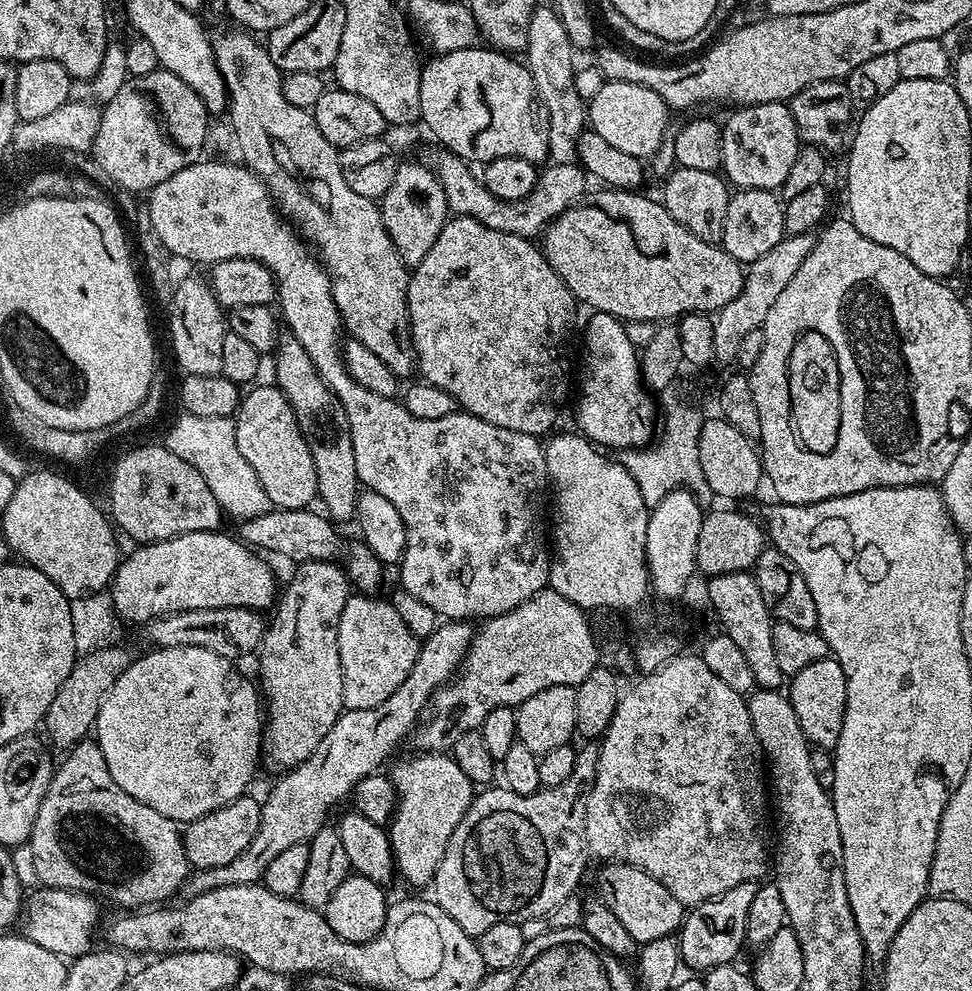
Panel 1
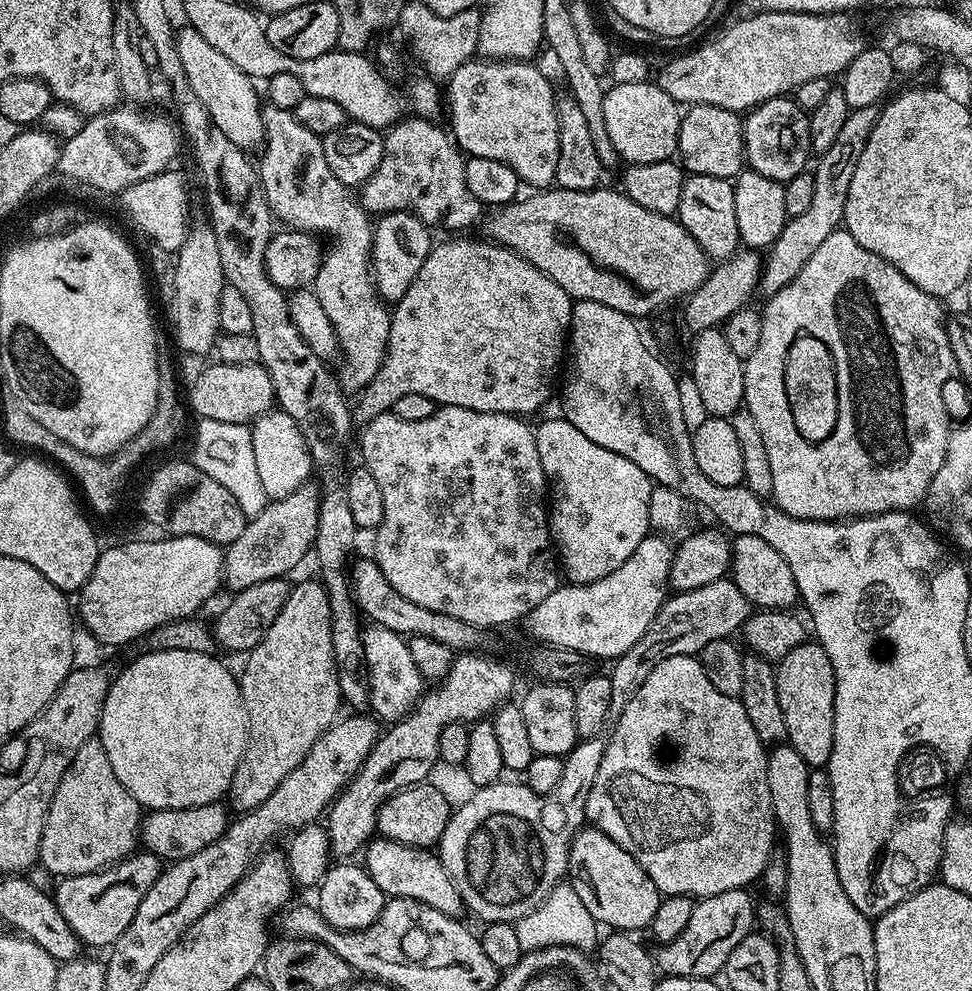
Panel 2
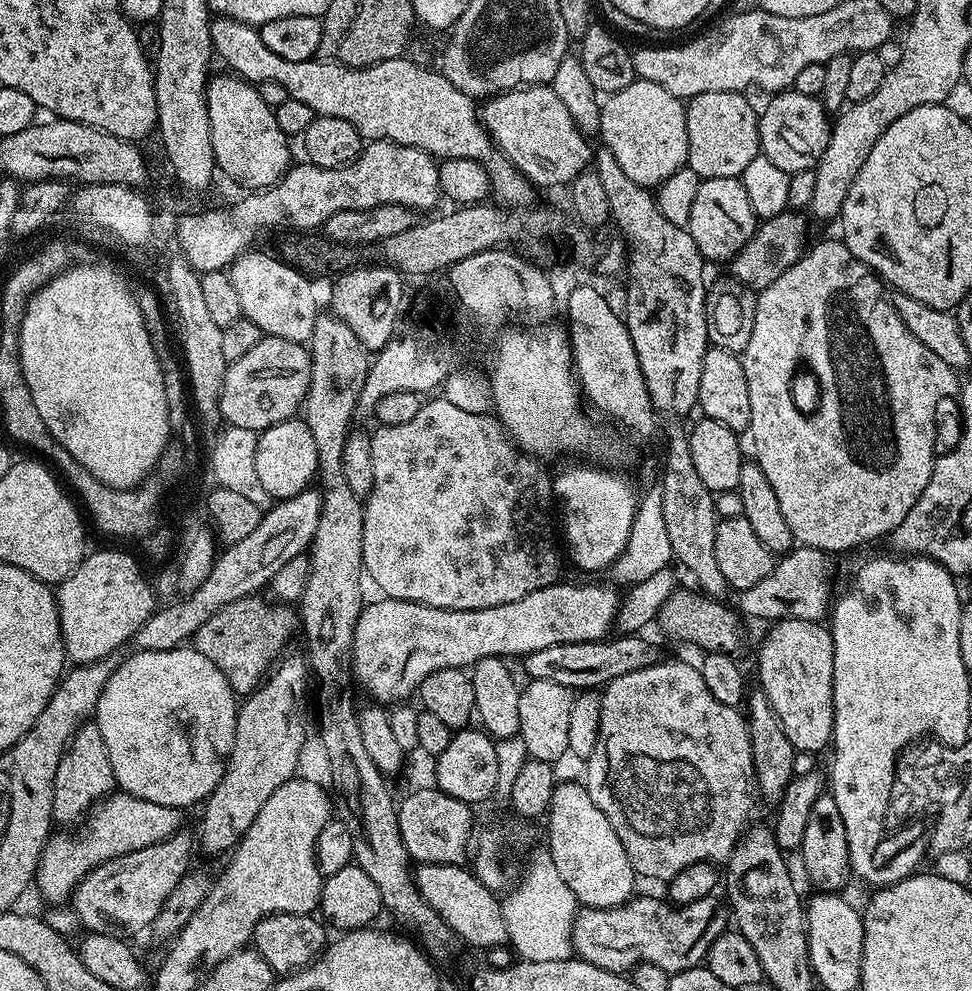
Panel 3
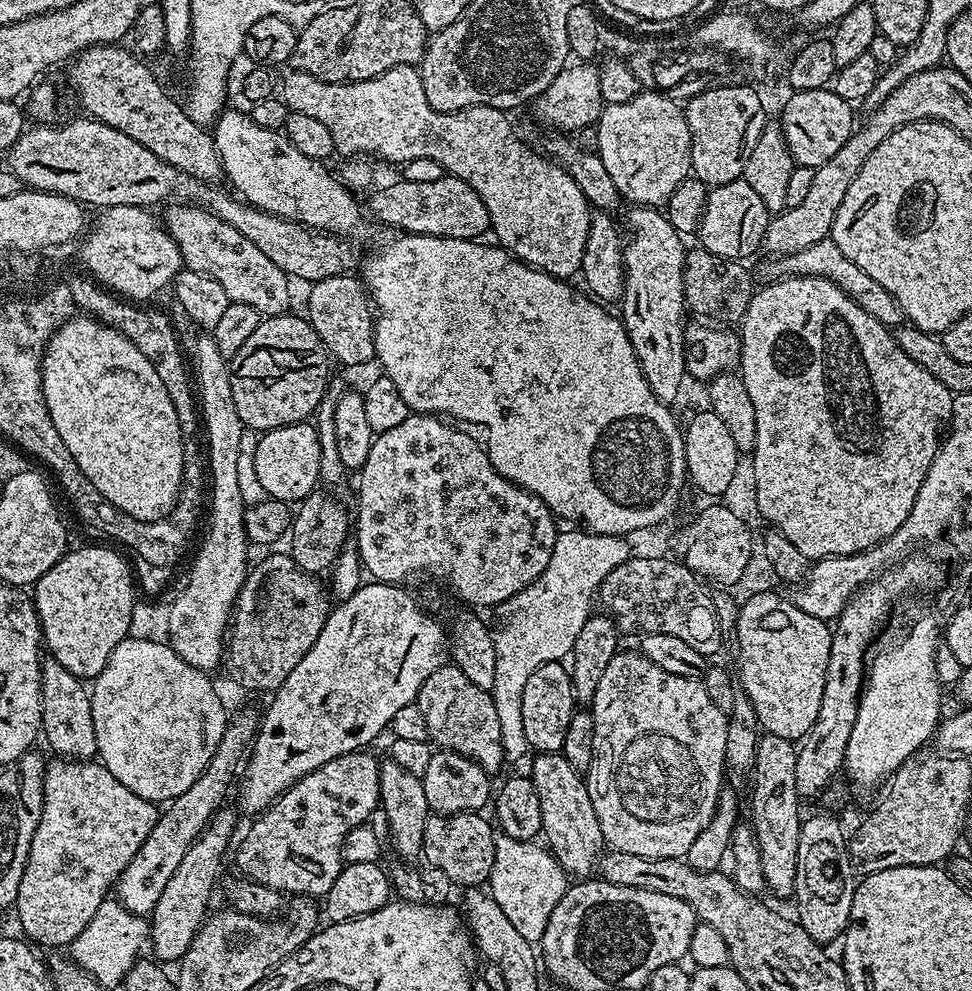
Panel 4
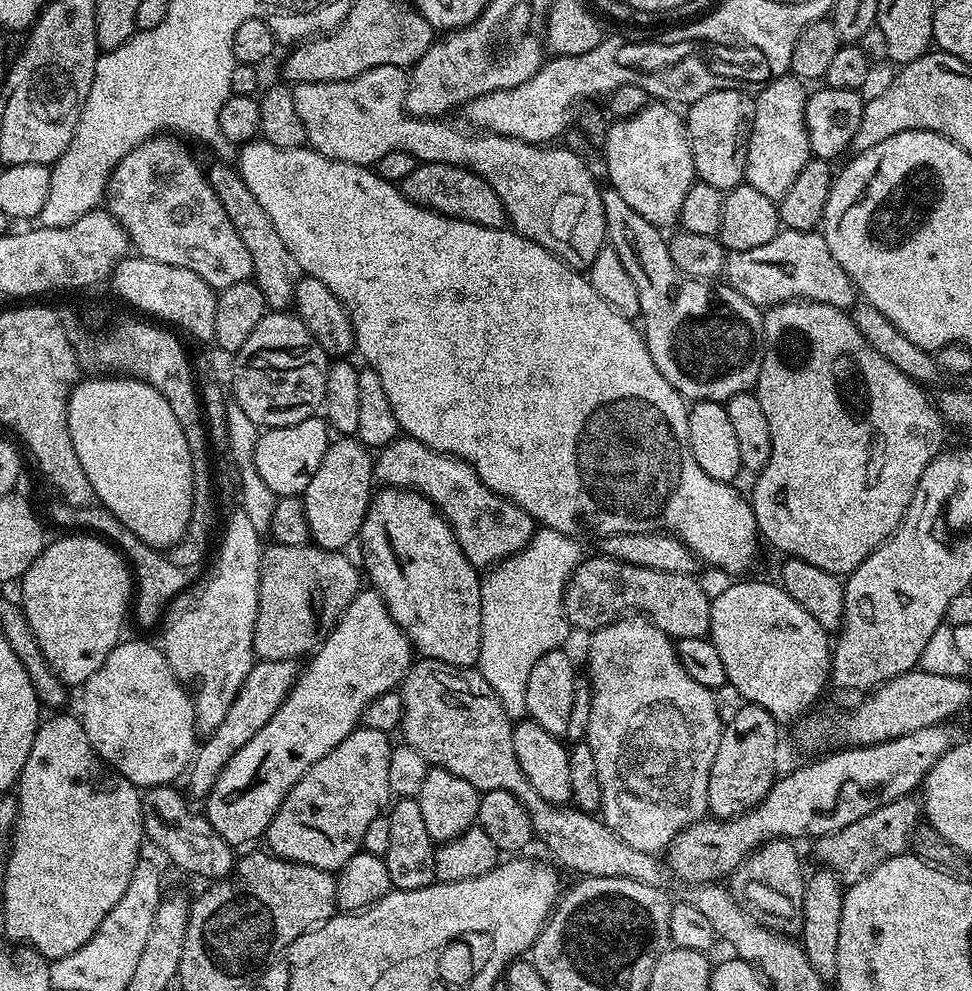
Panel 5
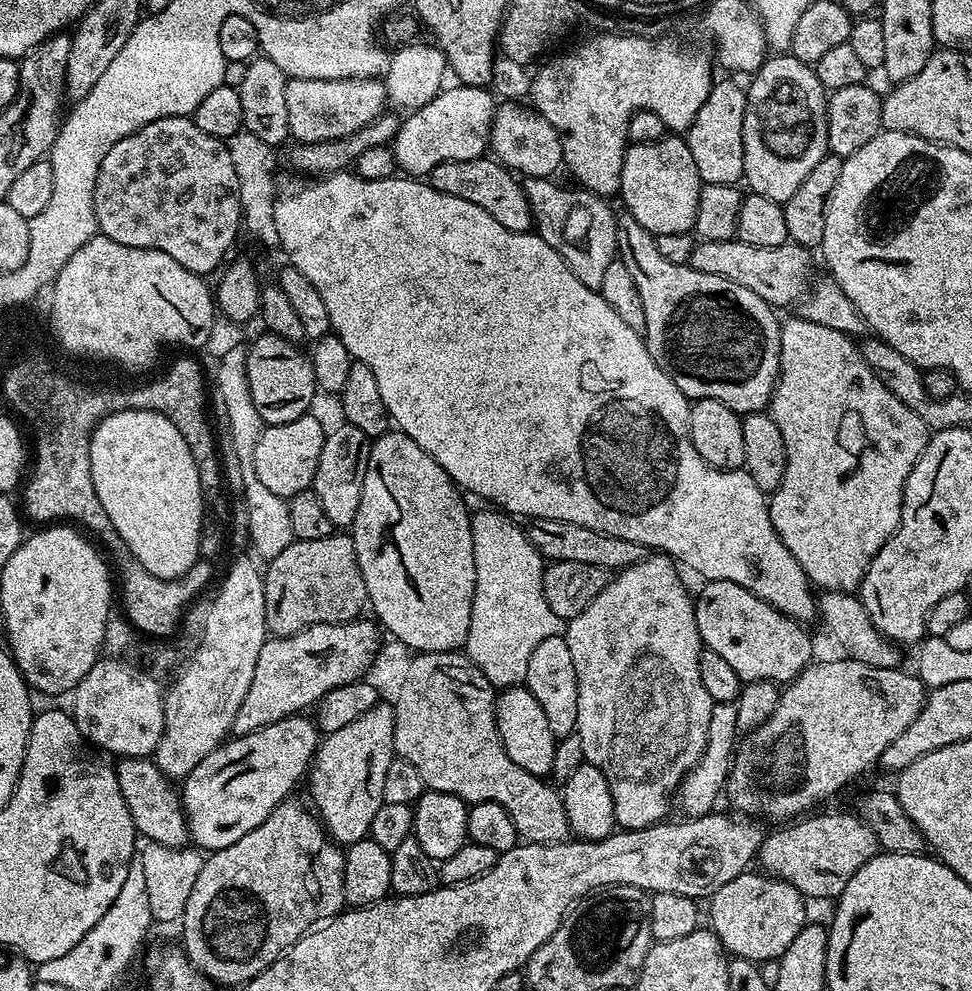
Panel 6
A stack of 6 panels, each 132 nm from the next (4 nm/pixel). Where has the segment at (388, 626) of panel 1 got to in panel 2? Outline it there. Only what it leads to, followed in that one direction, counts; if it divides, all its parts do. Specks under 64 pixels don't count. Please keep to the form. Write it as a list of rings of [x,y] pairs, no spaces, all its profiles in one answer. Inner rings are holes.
[[[377,624],[365,627],[363,633],[364,666],[368,677],[368,703],[371,711],[381,721],[401,720],[404,716],[412,713],[412,709],[424,695],[426,691],[425,678],[418,670],[418,666],[414,666],[414,654],[410,654],[405,637]]]

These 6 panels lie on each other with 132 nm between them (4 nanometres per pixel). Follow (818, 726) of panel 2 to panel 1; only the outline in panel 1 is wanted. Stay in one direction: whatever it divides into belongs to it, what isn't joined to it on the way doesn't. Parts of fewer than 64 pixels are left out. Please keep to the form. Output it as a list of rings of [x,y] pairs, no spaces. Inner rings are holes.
[[[831,655],[823,656],[818,662],[810,662],[810,666],[802,666],[802,670],[791,677],[790,684],[792,689],[787,689],[786,695],[794,706],[794,714],[809,745],[835,749],[846,714],[846,674],[842,674],[840,663]]]

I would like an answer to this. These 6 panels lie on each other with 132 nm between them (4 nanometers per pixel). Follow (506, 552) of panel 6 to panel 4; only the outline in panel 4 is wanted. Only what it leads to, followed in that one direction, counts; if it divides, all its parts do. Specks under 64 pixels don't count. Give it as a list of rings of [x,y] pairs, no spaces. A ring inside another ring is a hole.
[[[587,530],[561,531],[554,542],[554,554],[546,562],[546,570],[533,584],[499,605],[500,629],[494,632],[494,686],[492,701],[498,710],[498,727],[502,730],[505,761],[520,760],[529,755],[524,723],[522,694],[530,674],[546,662],[567,661],[582,626],[593,615],[592,600],[597,599],[602,582],[610,570],[622,566],[630,558],[628,540],[623,536],[599,536]]]

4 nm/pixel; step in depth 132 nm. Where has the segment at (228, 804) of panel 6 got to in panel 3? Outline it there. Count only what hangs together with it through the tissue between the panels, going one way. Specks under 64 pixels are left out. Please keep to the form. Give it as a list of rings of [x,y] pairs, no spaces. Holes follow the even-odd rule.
[[[557,582],[546,586],[542,590],[534,590],[534,594],[526,594],[526,598],[518,598],[518,602],[506,602],[506,606],[490,606],[489,608],[478,608],[476,611],[470,610],[450,610],[449,608],[435,608],[434,606],[426,606],[425,604],[415,604],[409,600],[389,600],[387,598],[379,598],[373,604],[365,603],[360,610],[360,617],[354,626],[354,638],[352,639],[352,674],[355,683],[361,684],[366,691],[369,692],[373,701],[379,702],[384,706],[392,706],[397,702],[404,702],[409,699],[408,695],[415,693],[419,689],[420,684],[430,674],[434,674],[438,670],[446,670],[447,668],[463,668],[471,669],[478,661],[487,656],[499,656],[501,658],[509,658],[508,656],[517,656],[523,658],[529,656],[534,650],[546,650],[546,646],[558,646],[562,642],[594,642],[595,640],[603,640],[613,631],[616,623],[616,612],[620,608],[621,597],[616,596],[617,589],[615,587],[607,588],[604,584],[564,584],[565,582]]]

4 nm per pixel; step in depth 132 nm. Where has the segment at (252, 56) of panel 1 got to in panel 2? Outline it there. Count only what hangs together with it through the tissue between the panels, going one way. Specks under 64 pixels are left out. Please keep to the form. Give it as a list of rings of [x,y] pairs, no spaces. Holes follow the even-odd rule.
[[[268,106],[263,109],[263,113],[264,143],[259,153],[260,160],[258,156],[260,185],[266,194],[266,202],[273,217],[279,223],[280,220],[284,223],[281,225],[297,232],[311,232],[332,239],[332,249],[329,247],[325,251],[324,261],[321,262],[316,275],[314,291],[318,302],[322,302],[322,310],[326,310],[327,316],[330,317],[330,326],[334,326],[334,334],[338,334],[342,357],[339,361],[340,372],[338,368],[339,384],[345,393],[359,394],[372,381],[374,374],[378,374],[386,358],[392,321],[389,305],[380,299],[376,292],[376,283],[372,280],[373,217],[361,206],[353,189],[334,178],[334,170],[330,170],[330,165],[326,162],[323,139],[316,136],[314,130],[306,130],[306,126],[298,122],[295,111]]]

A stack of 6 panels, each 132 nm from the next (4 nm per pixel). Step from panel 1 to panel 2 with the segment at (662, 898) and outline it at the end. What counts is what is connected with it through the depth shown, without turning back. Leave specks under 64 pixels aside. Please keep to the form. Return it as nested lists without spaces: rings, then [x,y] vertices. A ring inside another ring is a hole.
[[[591,826],[581,827],[572,839],[566,880],[596,919],[597,925],[609,924],[609,929],[629,934],[635,933],[635,928],[647,929],[651,925],[662,899],[654,882],[650,882],[650,874],[642,870],[640,863],[630,858],[614,838]]]

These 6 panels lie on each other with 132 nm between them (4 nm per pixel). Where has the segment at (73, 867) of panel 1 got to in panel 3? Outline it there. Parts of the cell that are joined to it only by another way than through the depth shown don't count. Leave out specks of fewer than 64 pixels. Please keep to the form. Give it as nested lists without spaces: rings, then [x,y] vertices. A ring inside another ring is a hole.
[[[85,722],[76,731],[68,749],[64,751],[63,758],[58,762],[58,770],[54,774],[54,790],[52,791],[52,818],[57,825],[72,824],[76,826],[83,821],[84,817],[92,810],[94,804],[99,804],[106,796],[113,795],[117,787],[114,778],[114,770],[110,766],[110,754],[106,754],[106,742],[102,738],[102,730],[98,730],[95,722]]]

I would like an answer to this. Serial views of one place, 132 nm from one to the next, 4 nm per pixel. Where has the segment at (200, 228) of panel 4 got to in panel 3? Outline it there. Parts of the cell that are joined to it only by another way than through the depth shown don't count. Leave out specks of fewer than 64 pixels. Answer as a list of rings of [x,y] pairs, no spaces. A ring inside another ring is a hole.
[[[256,251],[243,252],[227,269],[230,282],[234,282],[234,290],[238,293],[238,302],[242,302],[241,317],[254,322],[264,336],[277,336],[286,338],[286,342],[307,345],[314,334],[314,322],[318,315],[316,292],[307,280],[309,277],[275,255],[267,256]]]

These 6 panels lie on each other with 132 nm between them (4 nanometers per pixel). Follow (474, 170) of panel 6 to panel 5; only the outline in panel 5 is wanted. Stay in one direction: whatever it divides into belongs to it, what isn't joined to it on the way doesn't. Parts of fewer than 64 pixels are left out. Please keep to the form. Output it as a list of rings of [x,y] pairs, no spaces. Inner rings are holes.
[[[420,162],[417,163],[414,171],[406,174],[406,178],[400,181],[398,187],[400,193],[410,202],[435,212],[441,212],[444,216],[469,220],[487,228],[505,227],[504,207],[498,194],[494,194],[490,182],[486,182],[469,168],[459,168],[457,164],[446,162],[430,162],[429,164]]]

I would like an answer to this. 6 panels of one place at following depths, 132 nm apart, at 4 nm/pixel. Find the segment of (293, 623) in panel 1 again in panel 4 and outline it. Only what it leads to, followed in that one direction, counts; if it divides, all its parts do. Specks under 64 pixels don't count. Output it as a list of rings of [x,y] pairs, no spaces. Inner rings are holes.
[[[222,807],[210,818],[202,834],[193,842],[190,850],[186,850],[182,863],[178,866],[178,870],[174,870],[170,882],[163,887],[157,905],[150,913],[150,946],[152,942],[157,961],[179,962],[186,954],[186,950],[190,950],[190,942],[194,942],[194,938],[200,933],[200,928],[209,915],[208,903],[212,900],[212,891],[215,888],[217,891],[224,855],[227,854],[228,847],[230,847],[229,852],[233,847],[232,835],[236,832],[238,812],[235,807],[232,808]],[[216,879],[218,879],[217,884]]]

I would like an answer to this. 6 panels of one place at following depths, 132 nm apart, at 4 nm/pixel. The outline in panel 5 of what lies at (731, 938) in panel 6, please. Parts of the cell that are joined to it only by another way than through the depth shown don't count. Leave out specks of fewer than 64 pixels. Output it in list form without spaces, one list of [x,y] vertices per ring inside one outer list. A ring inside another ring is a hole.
[[[767,840],[755,848],[730,877],[730,891],[743,912],[753,920],[783,936],[795,937],[799,933],[802,918],[805,873],[800,873],[800,856],[793,841]]]

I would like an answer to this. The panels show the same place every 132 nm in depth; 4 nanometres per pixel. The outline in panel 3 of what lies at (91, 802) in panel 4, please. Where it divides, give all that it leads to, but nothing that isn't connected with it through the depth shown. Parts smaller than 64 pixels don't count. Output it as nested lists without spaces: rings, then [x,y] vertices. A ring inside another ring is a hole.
[[[122,791],[104,797],[99,804],[92,806],[82,826],[75,829],[76,836],[49,835],[36,867],[35,891],[49,905],[67,905],[84,875],[122,854],[169,840],[173,834],[181,831],[183,824],[180,823],[184,816],[185,813],[174,806],[158,806],[158,802],[146,802]]]

